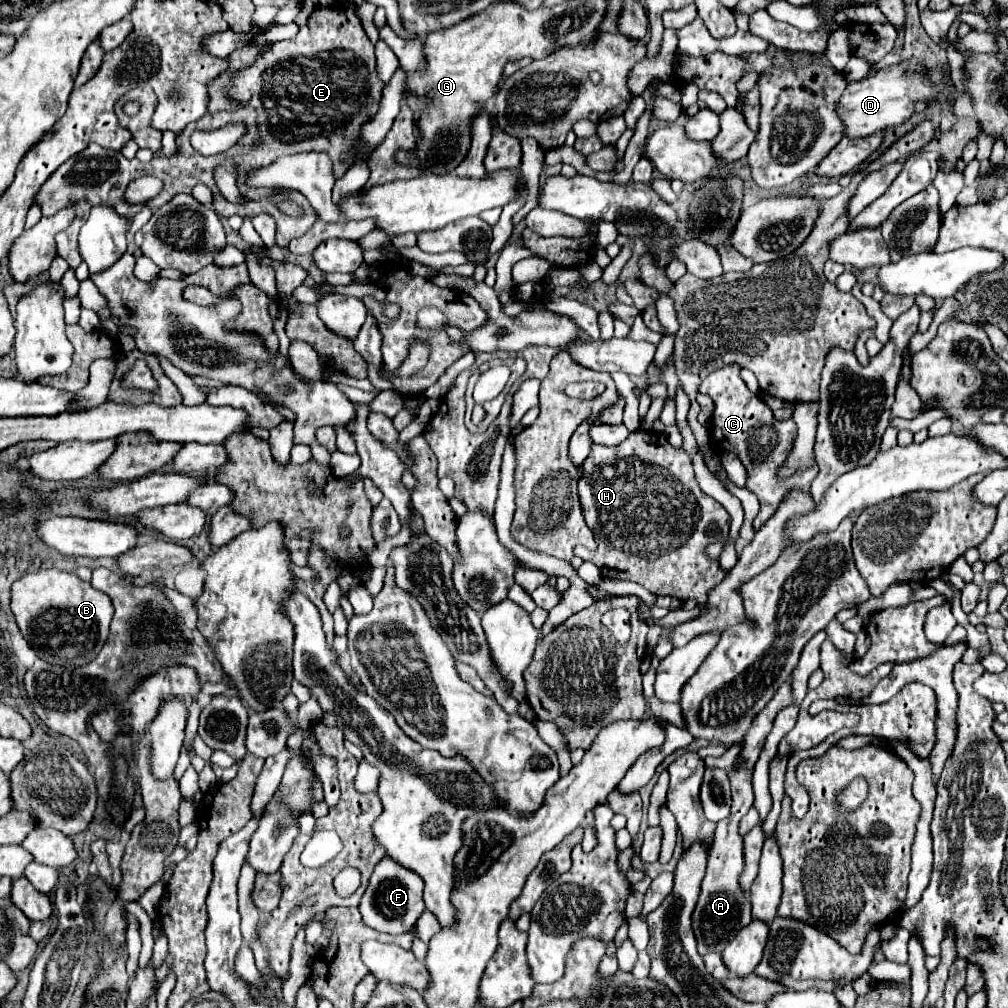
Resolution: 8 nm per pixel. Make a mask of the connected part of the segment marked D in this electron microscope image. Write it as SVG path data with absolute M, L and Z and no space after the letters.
M899 63L889 69L877 71L873 77L865 77L857 83L849 83L837 103L837 115L841 115L841 123L845 123L845 137L867 137L885 127L893 127L903 123L913 115L915 103L931 95L933 85L929 79L919 75L921 69L913 63Z

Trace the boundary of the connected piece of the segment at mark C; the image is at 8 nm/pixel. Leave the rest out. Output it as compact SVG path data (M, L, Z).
M727 365L709 373L701 385L699 393L705 393L713 399L715 409L709 423L709 433L719 453L735 453L747 469L747 489L753 491L761 501L761 511L753 521L753 529L759 531L761 525L775 513L783 495L783 479L777 477L779 467L785 465L789 457L797 431L795 421L777 421L773 419L771 409L747 389L745 381L739 375L739 365Z

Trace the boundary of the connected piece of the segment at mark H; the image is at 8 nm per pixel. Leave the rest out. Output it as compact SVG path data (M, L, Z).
M637 429L621 445L593 445L581 465L579 499L585 523L599 545L591 555L591 563L599 567L601 577L629 579L655 595L671 595L681 601L693 597L697 603L707 601L707 593L725 579L727 571L719 567L719 561L711 561L705 549L729 535L729 513L721 503L701 491L689 455L673 447L665 433Z

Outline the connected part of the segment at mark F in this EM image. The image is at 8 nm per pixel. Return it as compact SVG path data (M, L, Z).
M383 857L369 879L369 885L359 903L359 911L363 915L363 921L375 931L385 931L389 935L409 933L415 927L419 915L425 911L423 879L417 877L413 871Z

